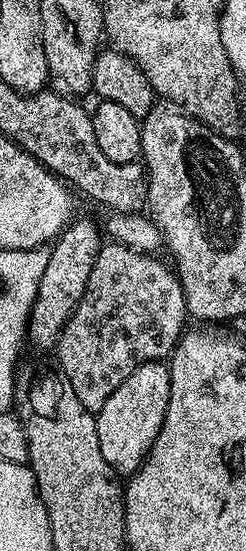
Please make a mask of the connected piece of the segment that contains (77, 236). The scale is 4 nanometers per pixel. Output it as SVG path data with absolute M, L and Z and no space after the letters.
M87 218L74 219L56 237L49 250L50 256L46 262L45 274L41 274L41 286L37 286L37 298L27 319L25 336L33 347L54 349L63 327L67 324L67 319L71 317L85 294L89 274L102 245L103 236L100 227L98 230L96 224Z

